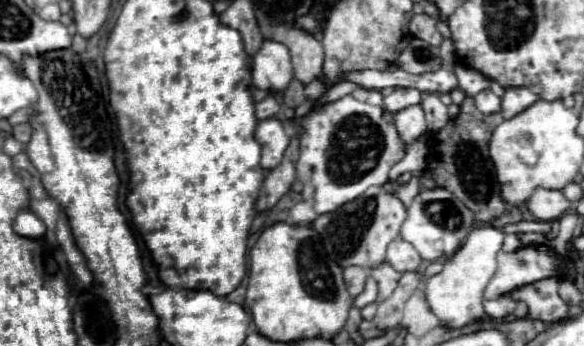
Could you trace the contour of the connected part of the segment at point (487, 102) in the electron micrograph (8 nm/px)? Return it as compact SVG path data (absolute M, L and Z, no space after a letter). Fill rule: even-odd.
M482 90L474 96L476 100L476 108L482 112L482 114L494 114L494 112L500 112L500 98L496 94L492 94L492 90Z

